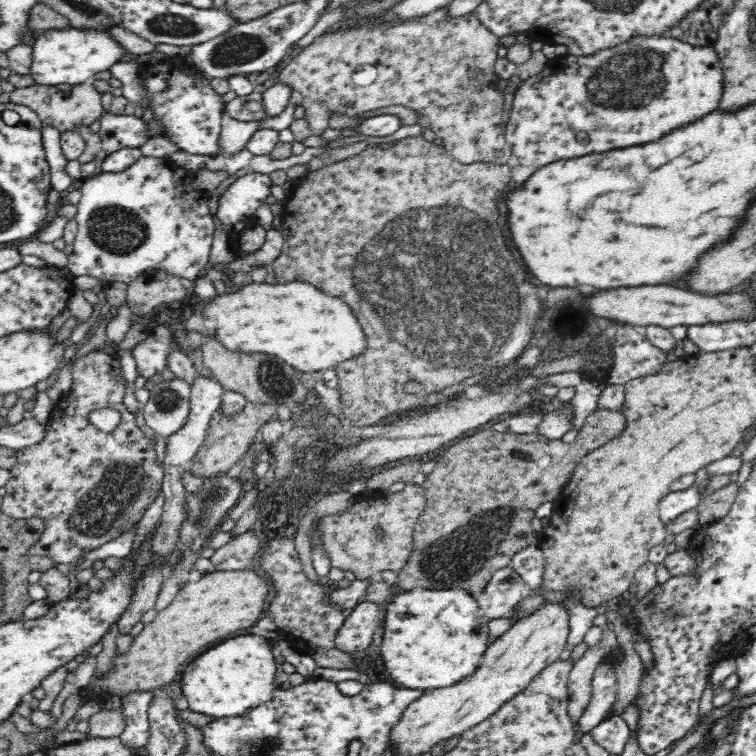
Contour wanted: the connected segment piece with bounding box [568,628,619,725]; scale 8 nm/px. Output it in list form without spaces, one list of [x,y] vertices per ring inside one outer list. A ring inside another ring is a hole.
[[[604,628],[602,640],[591,646],[572,666],[568,676],[568,715],[572,725],[580,721],[592,699],[592,674],[600,666],[602,658],[617,649],[618,640],[613,629]]]

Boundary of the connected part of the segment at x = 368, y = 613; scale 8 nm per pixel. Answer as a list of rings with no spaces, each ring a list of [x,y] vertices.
[[[362,599],[350,612],[347,613],[342,626],[338,629],[335,638],[335,648],[352,655],[355,654],[354,652],[362,654],[363,651],[372,644],[372,640],[374,640],[372,636],[376,634],[378,624],[382,622],[380,618],[382,618],[382,616],[380,616],[379,604]]]

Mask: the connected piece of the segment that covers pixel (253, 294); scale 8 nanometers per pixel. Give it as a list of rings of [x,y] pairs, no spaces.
[[[308,282],[248,284],[234,294],[210,300],[202,312],[214,337],[228,350],[272,354],[302,373],[334,369],[350,356],[364,354],[368,348],[352,308]]]

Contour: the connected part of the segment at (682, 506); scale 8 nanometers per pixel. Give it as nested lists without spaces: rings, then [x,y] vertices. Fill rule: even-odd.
[[[702,468],[695,473],[696,482],[690,488],[678,492],[669,492],[660,502],[659,517],[665,525],[670,524],[680,514],[699,506],[701,498],[698,495],[698,488],[706,476],[706,469]]]

